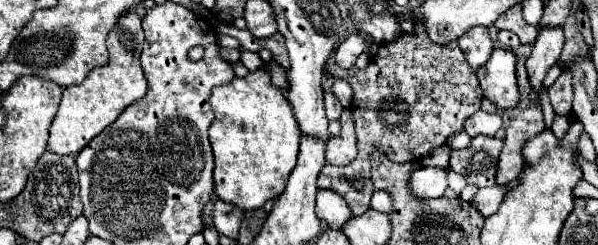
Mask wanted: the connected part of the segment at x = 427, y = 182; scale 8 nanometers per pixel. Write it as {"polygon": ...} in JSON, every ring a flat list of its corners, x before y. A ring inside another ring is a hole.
{"polygon":[[419,167,411,177,411,191,415,197,443,197,447,189,447,169,437,167]]}

